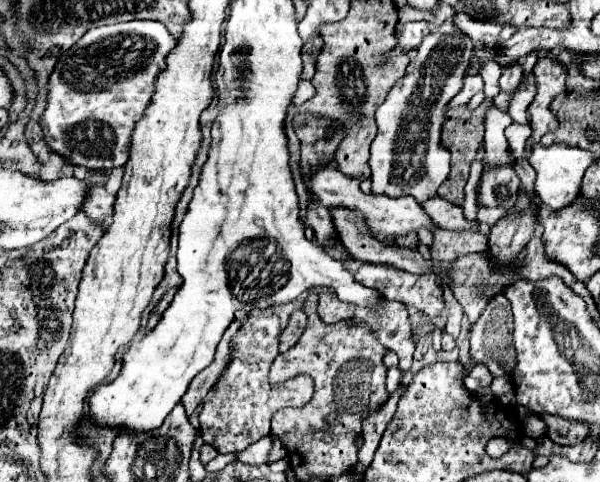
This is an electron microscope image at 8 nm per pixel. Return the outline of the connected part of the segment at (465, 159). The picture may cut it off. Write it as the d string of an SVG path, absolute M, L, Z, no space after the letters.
M485 99L475 111L471 111L469 107L463 105L463 107L457 107L457 109L449 109L445 113L445 121L443 121L443 127L441 127L441 143L451 153L451 173L449 173L447 181L439 187L439 197L455 203L457 207L463 207L465 185L467 185L467 179L469 179L469 169L471 169L471 163L477 157L477 149L479 149L479 145L483 141L485 113L487 113L487 109L491 105L493 105L493 99Z

